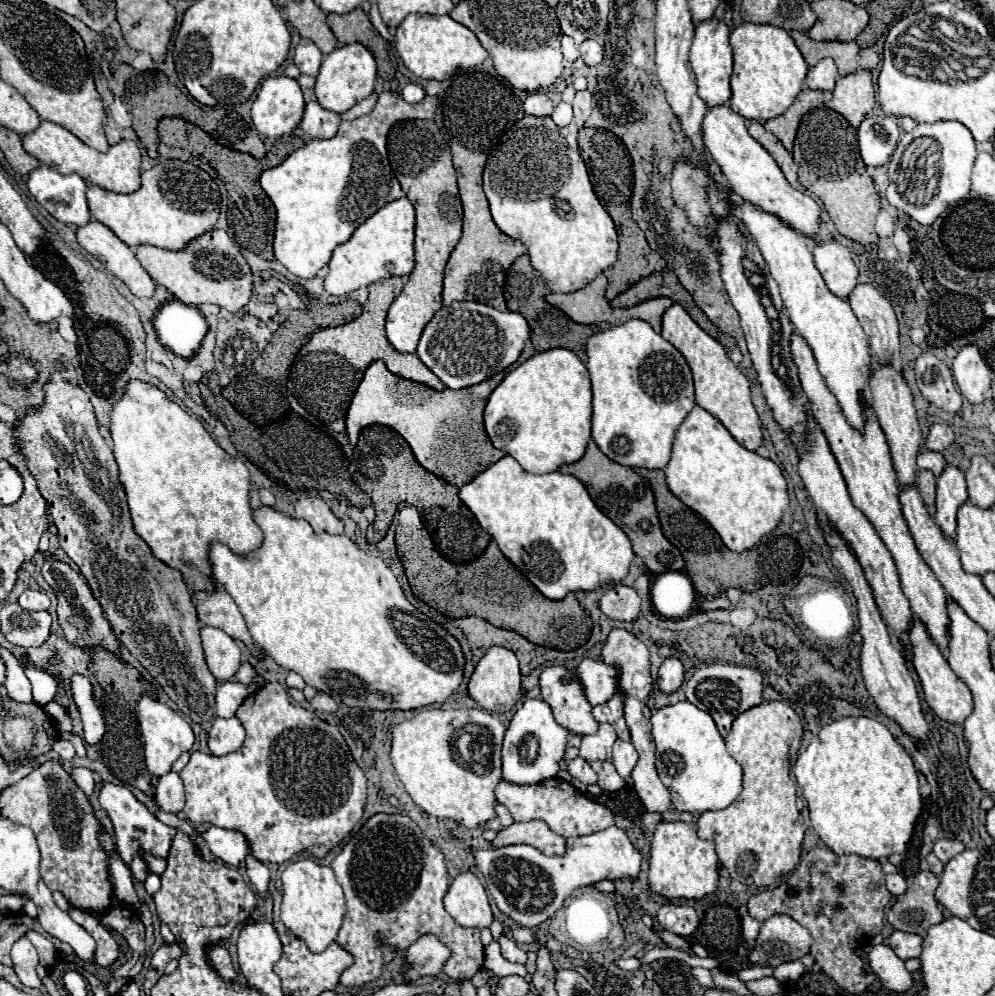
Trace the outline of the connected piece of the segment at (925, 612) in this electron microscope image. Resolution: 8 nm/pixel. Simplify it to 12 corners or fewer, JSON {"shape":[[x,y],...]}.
{"shape":[[792,336],[802,388],[854,506],[898,568],[912,612],[946,652],[948,596],[902,516],[884,432],[848,426],[810,346]]}

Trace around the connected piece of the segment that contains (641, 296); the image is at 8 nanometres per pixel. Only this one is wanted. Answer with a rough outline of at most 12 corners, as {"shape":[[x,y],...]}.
{"shape":[[670,270],[642,278],[610,304],[630,308],[644,300],[672,298],[702,330],[720,330],[696,306]]}

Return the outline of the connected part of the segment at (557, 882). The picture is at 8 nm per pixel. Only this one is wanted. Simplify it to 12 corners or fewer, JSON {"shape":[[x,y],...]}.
{"shape":[[616,826],[568,838],[564,856],[530,844],[470,852],[500,912],[524,928],[576,888],[636,878]]}

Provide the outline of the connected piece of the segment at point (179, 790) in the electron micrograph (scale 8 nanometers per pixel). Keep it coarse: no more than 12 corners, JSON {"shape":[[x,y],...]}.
{"shape":[[176,772],[160,776],[154,800],[164,812],[184,808]]}

